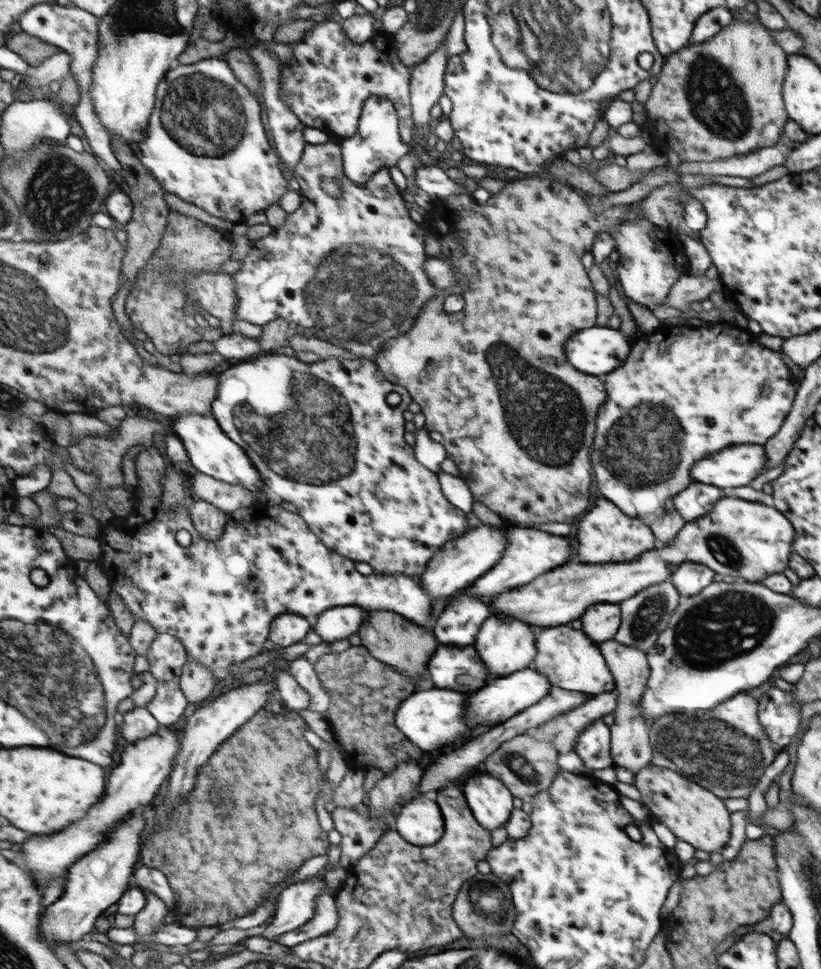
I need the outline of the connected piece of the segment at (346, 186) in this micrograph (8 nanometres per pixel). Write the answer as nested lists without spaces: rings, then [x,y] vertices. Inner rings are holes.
[[[309,143],[306,147],[302,162],[296,166],[293,171],[293,181],[296,186],[304,194],[304,205],[302,209],[295,214],[289,214],[288,221],[282,227],[277,227],[274,232],[267,238],[263,238],[253,243],[253,248],[250,254],[244,258],[242,268],[235,276],[238,284],[238,293],[240,293],[240,306],[238,306],[238,315],[240,318],[253,324],[265,327],[270,322],[278,320],[278,318],[286,318],[290,322],[297,322],[305,328],[313,328],[318,331],[322,341],[330,341],[338,348],[344,348],[346,353],[349,353],[350,358],[361,358],[362,360],[376,360],[379,353],[390,341],[398,339],[398,336],[404,336],[406,332],[413,328],[418,320],[418,314],[422,308],[440,294],[441,290],[435,288],[435,284],[431,282],[431,278],[426,272],[426,252],[424,252],[424,232],[422,228],[410,218],[408,208],[396,188],[396,184],[390,178],[388,168],[382,167],[378,169],[371,179],[365,183],[359,183],[351,179],[345,171],[345,155],[341,144],[332,143],[312,144]],[[324,176],[334,177],[340,187],[340,196],[332,197],[324,188],[322,188],[322,178]]]

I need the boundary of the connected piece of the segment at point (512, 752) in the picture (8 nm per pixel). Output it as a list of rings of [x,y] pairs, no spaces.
[[[535,729],[526,731],[526,734],[518,734],[508,739],[497,750],[494,750],[490,757],[482,763],[482,771],[490,773],[502,780],[510,789],[514,797],[531,799],[540,791],[552,787],[552,779],[556,777],[559,768],[557,766],[558,753],[554,743],[550,739],[536,739]]]

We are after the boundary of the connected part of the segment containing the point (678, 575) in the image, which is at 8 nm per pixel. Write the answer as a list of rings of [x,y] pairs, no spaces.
[[[686,562],[673,571],[670,580],[681,596],[689,597],[704,591],[714,582],[714,576],[716,573],[713,569],[704,564]]]

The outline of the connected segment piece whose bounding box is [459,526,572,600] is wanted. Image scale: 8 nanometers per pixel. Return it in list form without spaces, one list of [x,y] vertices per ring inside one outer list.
[[[513,526],[508,531],[508,545],[506,545],[501,562],[490,569],[488,574],[482,575],[478,582],[474,582],[472,586],[461,590],[459,593],[474,594],[474,597],[480,600],[482,598],[492,598],[500,592],[532,582],[542,572],[550,572],[554,566],[562,566],[570,560],[570,556],[572,556],[572,548],[566,536],[554,535],[539,529],[532,529],[529,526]]]

